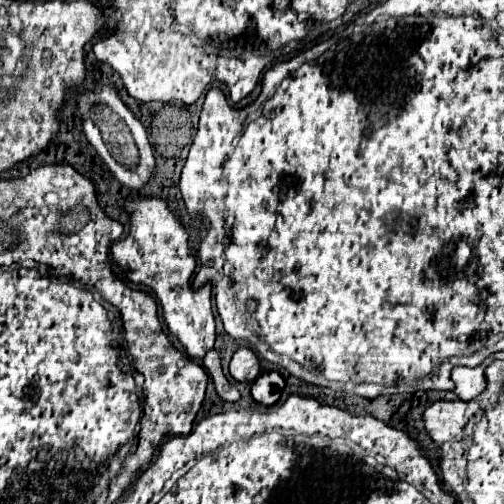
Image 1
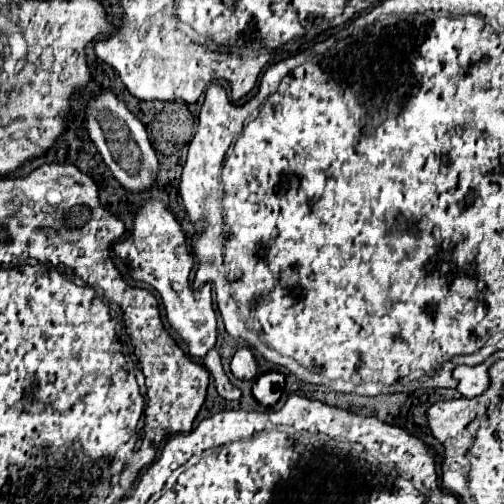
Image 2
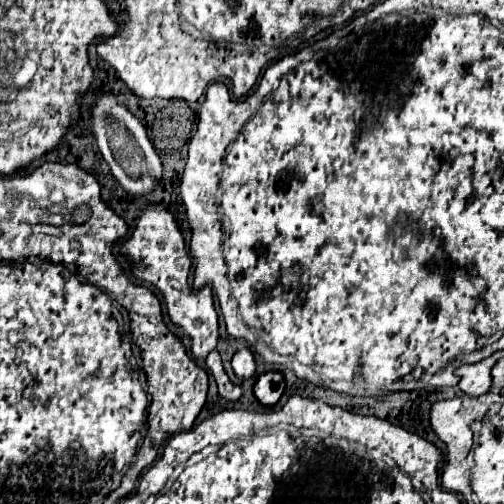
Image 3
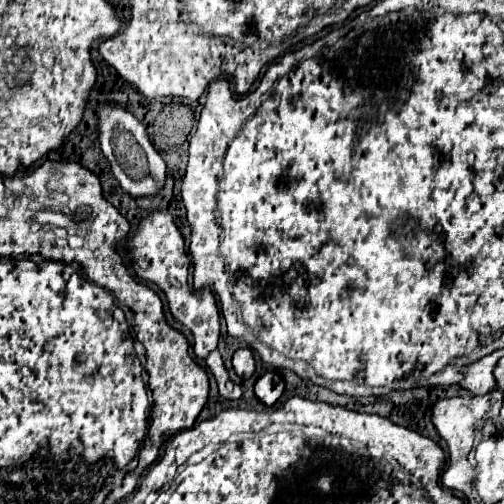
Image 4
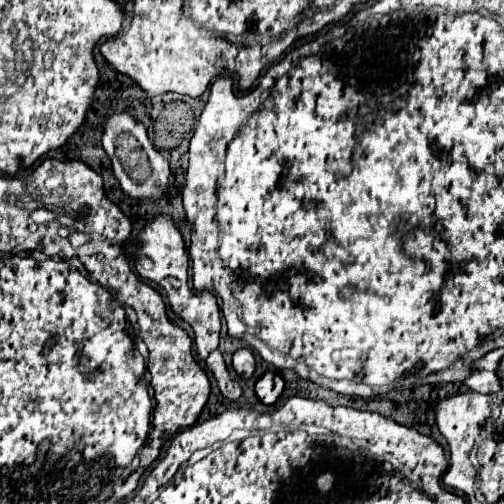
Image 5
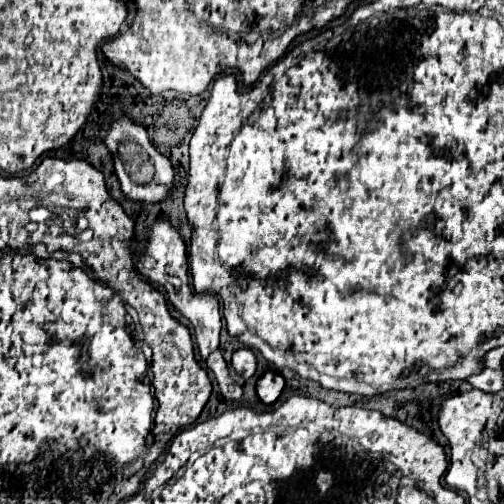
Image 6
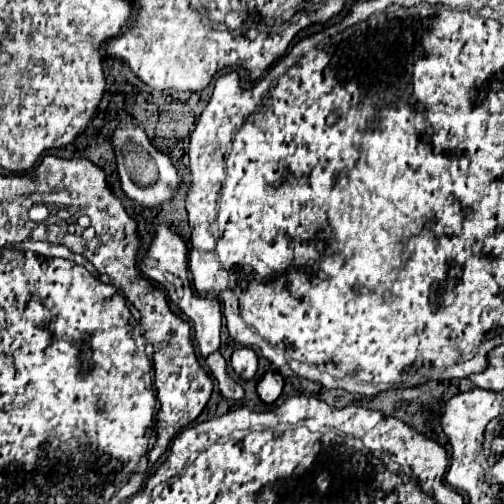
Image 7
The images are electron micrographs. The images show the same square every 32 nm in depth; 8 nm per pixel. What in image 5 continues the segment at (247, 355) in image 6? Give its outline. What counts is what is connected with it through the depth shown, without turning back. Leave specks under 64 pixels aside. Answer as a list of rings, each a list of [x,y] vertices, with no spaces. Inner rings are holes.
[[[240,348],[234,352],[234,358],[232,358],[232,366],[234,370],[238,372],[238,376],[242,376],[244,380],[248,380],[254,370],[256,370],[256,360],[254,360],[254,354],[248,350],[248,348]]]

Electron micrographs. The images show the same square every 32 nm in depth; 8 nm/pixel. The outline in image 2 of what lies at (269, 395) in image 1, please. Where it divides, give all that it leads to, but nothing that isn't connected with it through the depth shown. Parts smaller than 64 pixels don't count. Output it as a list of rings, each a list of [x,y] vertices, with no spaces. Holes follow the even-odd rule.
[[[280,372],[260,374],[252,386],[254,398],[264,406],[276,404],[280,400],[282,392],[284,392],[284,374],[280,374]]]

